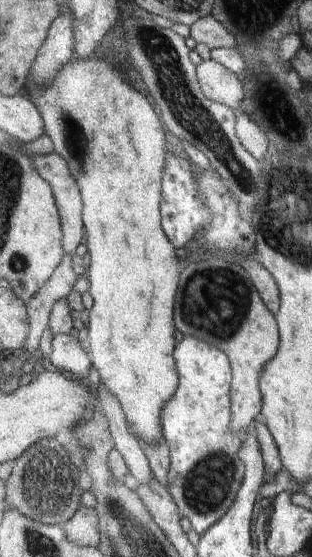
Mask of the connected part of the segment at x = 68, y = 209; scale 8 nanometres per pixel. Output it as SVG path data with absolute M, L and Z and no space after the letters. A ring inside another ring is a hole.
M57 152L34 154L31 157L40 175L52 186L64 229L64 249L74 255L85 242L84 200L78 182L75 180L66 158Z

